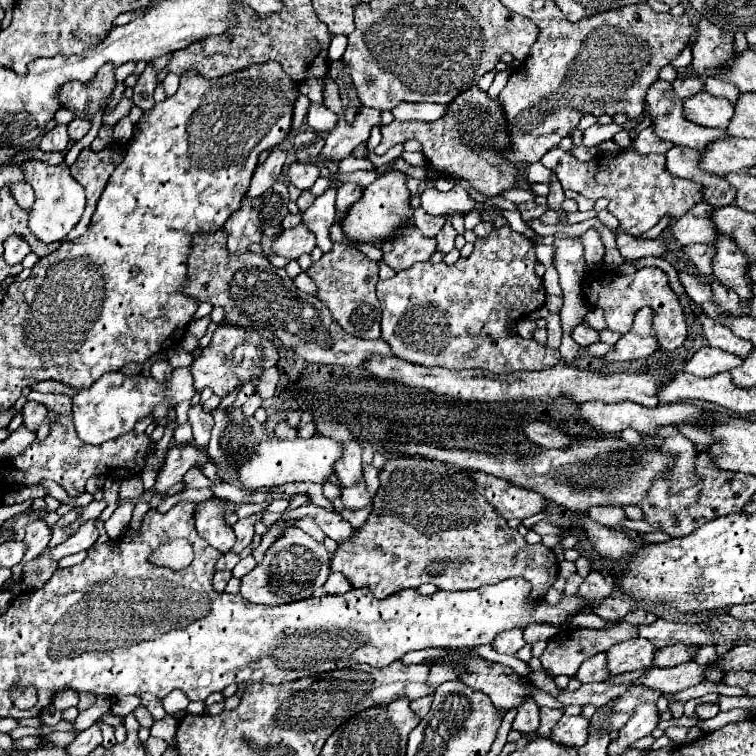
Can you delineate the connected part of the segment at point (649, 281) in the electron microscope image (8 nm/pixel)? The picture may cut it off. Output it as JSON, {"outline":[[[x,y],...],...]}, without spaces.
{"outline":[[[641,268],[635,274],[614,274],[600,269],[599,278],[593,274],[592,276],[591,282],[587,280],[586,284],[583,284],[583,294],[585,294],[587,304],[597,306],[605,312],[605,322],[607,322],[609,330],[619,332],[619,334],[627,334],[633,326],[635,312],[639,312],[645,306],[651,306],[651,308],[655,308],[655,334],[657,334],[661,348],[671,352],[671,350],[683,346],[683,342],[687,338],[685,314],[683,314],[679,298],[669,288],[669,278],[663,270]]]}

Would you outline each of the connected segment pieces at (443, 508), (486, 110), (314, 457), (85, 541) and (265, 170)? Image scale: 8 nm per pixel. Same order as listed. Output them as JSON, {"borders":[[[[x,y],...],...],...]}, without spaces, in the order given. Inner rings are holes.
{"borders":[[[[419,456],[387,460],[379,470],[381,486],[373,496],[371,514],[349,540],[339,542],[337,552],[331,556],[331,572],[341,572],[353,588],[369,588],[379,600],[405,588],[419,588],[425,582],[435,584],[441,590],[473,590],[487,584],[497,584],[511,576],[523,576],[529,580],[533,586],[531,596],[543,598],[559,572],[553,550],[545,548],[543,544],[527,544],[517,530],[507,526],[507,520],[493,510],[485,496],[475,490],[473,478],[447,470],[453,470],[453,466]],[[429,566],[441,566],[441,574],[429,574]]],[[[473,86],[469,88],[469,92],[457,96],[457,100],[453,100],[453,104],[449,104],[447,108],[449,116],[445,116],[445,120],[433,123],[394,120],[381,126],[382,140],[377,146],[377,154],[385,154],[395,144],[417,140],[423,146],[427,164],[437,172],[445,172],[443,176],[465,178],[477,192],[489,198],[513,188],[517,176],[521,176],[521,170],[517,170],[513,164],[507,164],[503,158],[503,154],[507,152],[509,136],[501,104],[497,100],[491,100],[485,92],[477,90],[477,86]]],[[[313,436],[309,440],[267,438],[267,440],[261,440],[247,456],[247,460],[237,468],[237,480],[249,490],[281,486],[287,482],[301,482],[301,480],[323,484],[329,480],[333,472],[333,464],[337,462],[337,456],[341,456],[341,444],[323,436]]],[[[87,520],[77,530],[75,536],[71,536],[67,542],[63,542],[61,546],[57,546],[57,548],[51,550],[51,558],[59,562],[61,558],[65,558],[69,554],[77,554],[81,550],[87,550],[87,548],[91,548],[97,542],[97,538],[99,538],[99,530],[95,526],[95,520]]],[[[281,150],[271,152],[269,158],[257,166],[257,170],[251,178],[251,186],[247,190],[247,198],[259,198],[265,190],[269,190],[275,184],[275,180],[281,174],[281,168],[285,164],[285,156],[287,156],[287,152],[281,152]]]]}

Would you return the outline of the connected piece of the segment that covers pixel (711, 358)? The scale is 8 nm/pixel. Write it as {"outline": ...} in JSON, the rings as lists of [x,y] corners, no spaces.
{"outline":[[[707,346],[707,348],[701,348],[685,364],[685,372],[693,374],[693,376],[699,376],[699,378],[709,378],[709,376],[721,374],[721,372],[727,372],[727,370],[739,366],[741,362],[743,362],[743,358],[739,358],[739,356],[733,356],[729,352]]]}

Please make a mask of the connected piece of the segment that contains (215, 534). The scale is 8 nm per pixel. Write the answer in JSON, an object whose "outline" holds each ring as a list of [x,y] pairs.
{"outline":[[[213,498],[201,502],[197,504],[195,510],[195,526],[203,540],[207,540],[221,554],[227,554],[235,544],[235,532],[231,526],[225,524],[223,512],[225,512],[225,500]]]}

